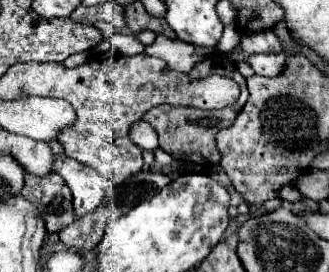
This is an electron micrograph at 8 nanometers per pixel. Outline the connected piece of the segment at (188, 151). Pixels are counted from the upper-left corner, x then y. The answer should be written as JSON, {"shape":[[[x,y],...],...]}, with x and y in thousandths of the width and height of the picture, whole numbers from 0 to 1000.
{"shape":[[[723,283],[717,305],[729,313],[729,357],[711,386],[681,393],[669,408],[620,408],[620,401],[590,401],[590,393],[523,393],[523,386],[480,386],[456,408],[444,408],[432,423],[432,438],[444,452],[456,452],[468,467],[468,482],[480,489],[486,511],[486,540],[517,563],[529,585],[559,592],[559,599],[584,599],[584,607],[663,607],[669,592],[669,563],[657,540],[657,489],[687,460],[675,445],[711,445],[723,430],[723,415],[736,408],[748,364],[754,364],[754,320],[748,320],[748,290]]]}

